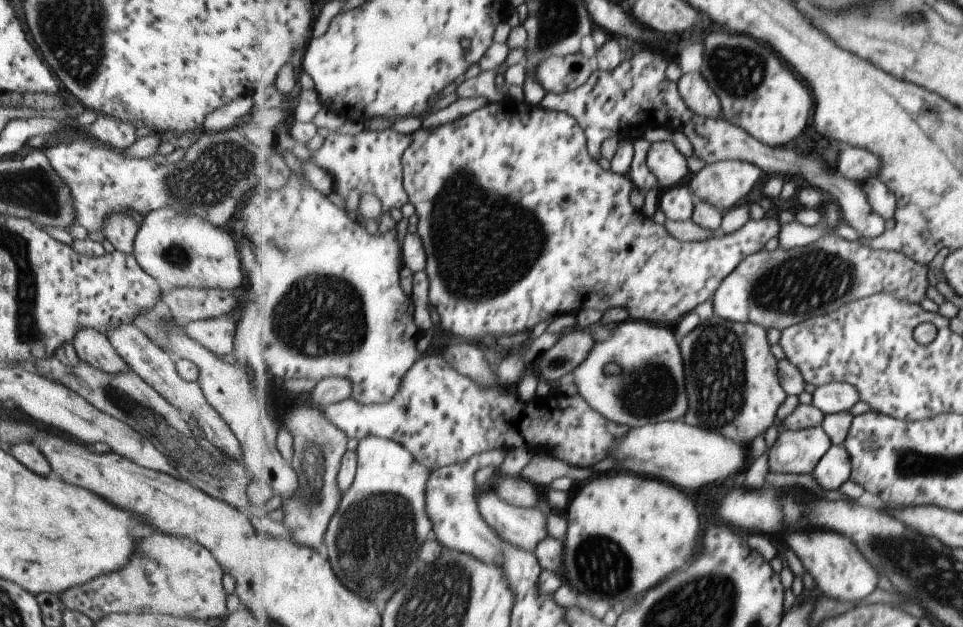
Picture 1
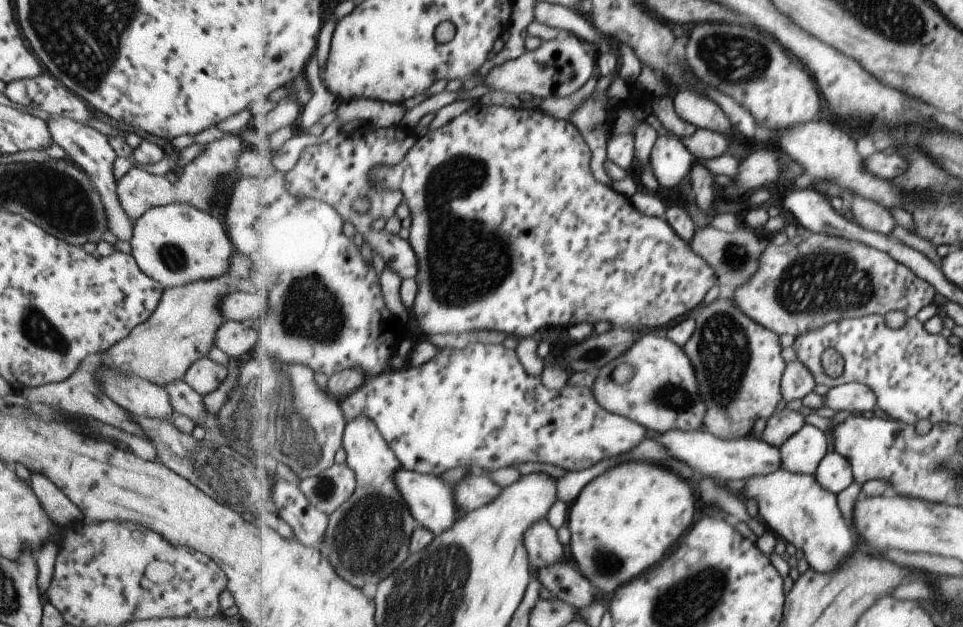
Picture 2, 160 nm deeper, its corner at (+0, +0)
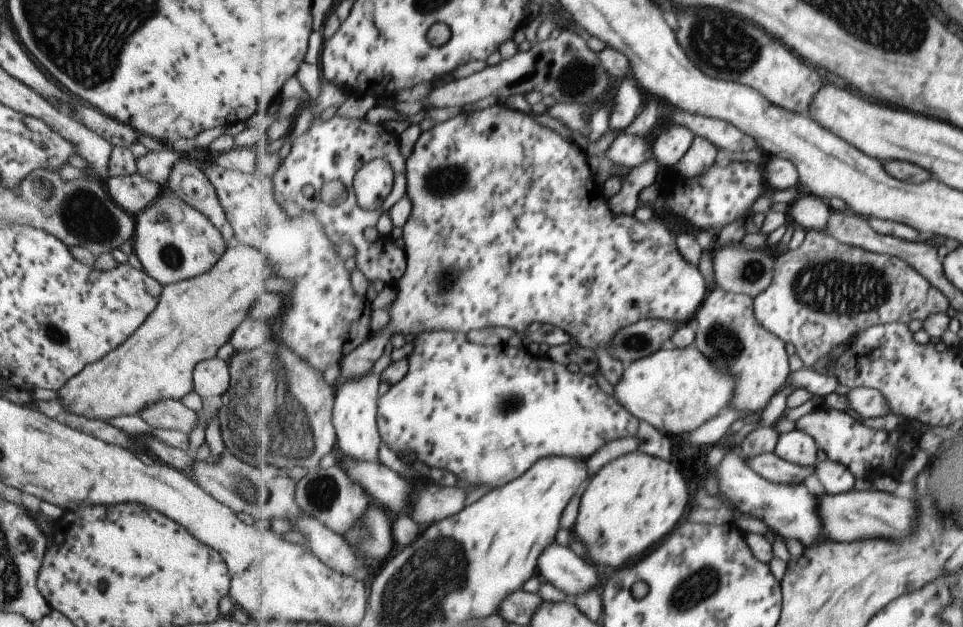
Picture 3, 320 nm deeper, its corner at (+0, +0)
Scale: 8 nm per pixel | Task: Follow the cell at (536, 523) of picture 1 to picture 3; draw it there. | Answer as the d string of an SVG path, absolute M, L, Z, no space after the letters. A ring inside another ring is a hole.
M558 541L541 554L537 568L541 580L562 591L567 599L579 598L599 584L595 566Z

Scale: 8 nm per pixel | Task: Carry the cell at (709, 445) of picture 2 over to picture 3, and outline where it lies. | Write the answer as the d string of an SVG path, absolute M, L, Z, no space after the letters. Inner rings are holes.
M765 452L765 454L757 454L753 458L742 458L742 460L763 478L779 484L799 484L816 473L815 468L792 464L774 452Z

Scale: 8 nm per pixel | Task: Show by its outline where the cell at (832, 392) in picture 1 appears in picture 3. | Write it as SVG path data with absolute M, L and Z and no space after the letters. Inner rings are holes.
M870 387L850 388L845 396L848 408L863 418L879 418L887 412L892 413L887 398L879 390Z

